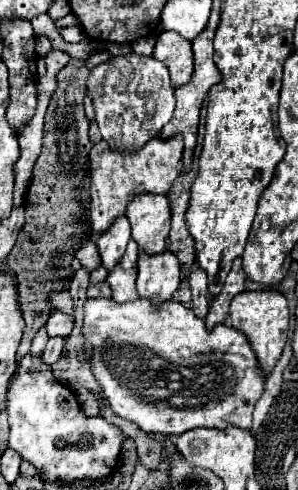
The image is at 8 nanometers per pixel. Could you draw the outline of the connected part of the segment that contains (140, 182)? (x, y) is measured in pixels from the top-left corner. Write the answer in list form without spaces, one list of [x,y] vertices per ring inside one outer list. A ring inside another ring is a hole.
[[[150,140],[142,150],[134,154],[118,154],[108,148],[108,144],[98,142],[90,150],[90,224],[94,234],[104,234],[118,216],[126,214],[128,204],[142,194],[168,194],[172,182],[182,170],[182,140]]]

